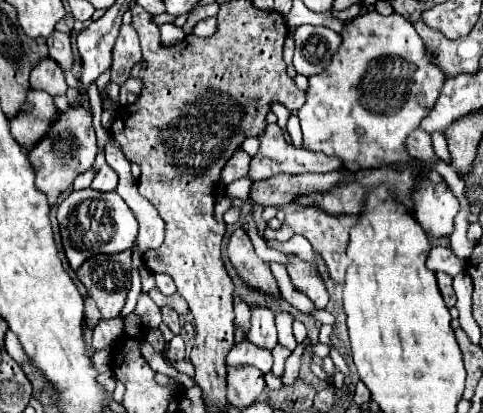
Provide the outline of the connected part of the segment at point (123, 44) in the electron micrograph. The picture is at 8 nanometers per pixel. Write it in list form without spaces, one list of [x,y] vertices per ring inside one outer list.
[[[121,26],[119,38],[113,48],[113,64],[111,64],[111,82],[123,84],[131,68],[141,60],[141,46],[139,46],[139,36],[133,26]]]

